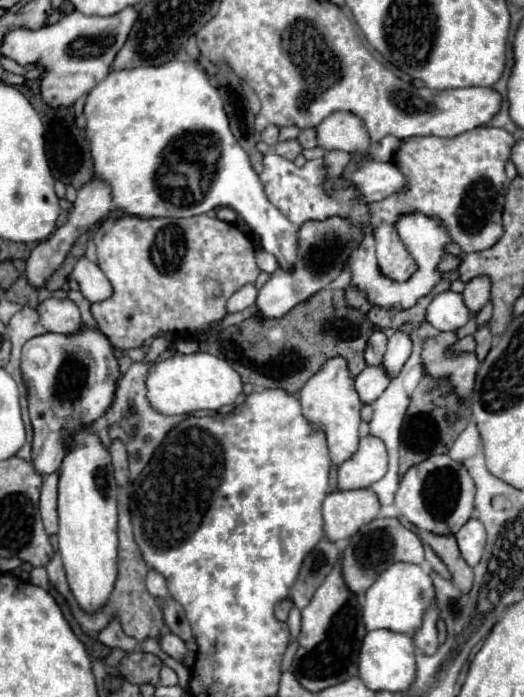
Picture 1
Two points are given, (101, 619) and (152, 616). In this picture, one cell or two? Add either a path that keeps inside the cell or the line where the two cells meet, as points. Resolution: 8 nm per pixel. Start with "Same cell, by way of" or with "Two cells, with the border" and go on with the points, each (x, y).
Same cell, by way of (107, 614)

